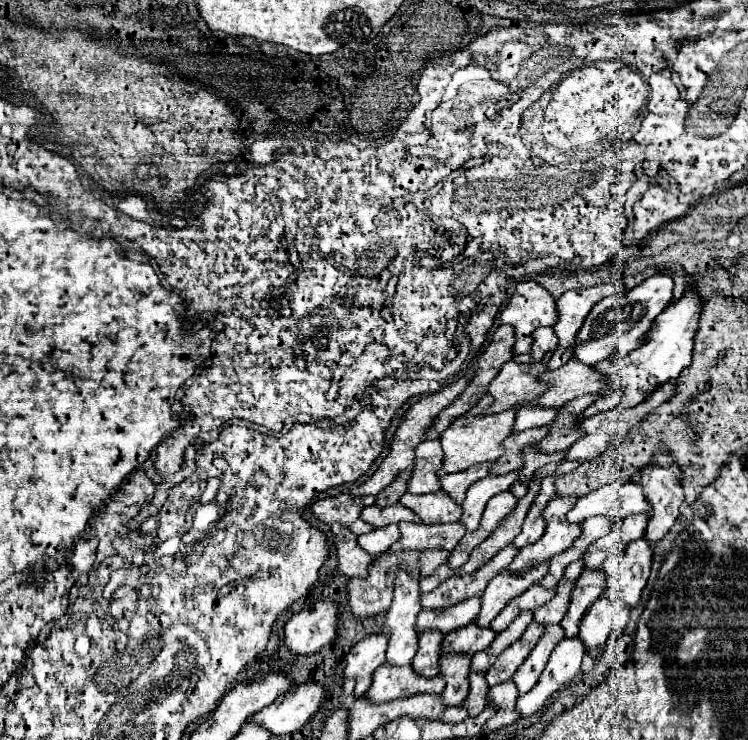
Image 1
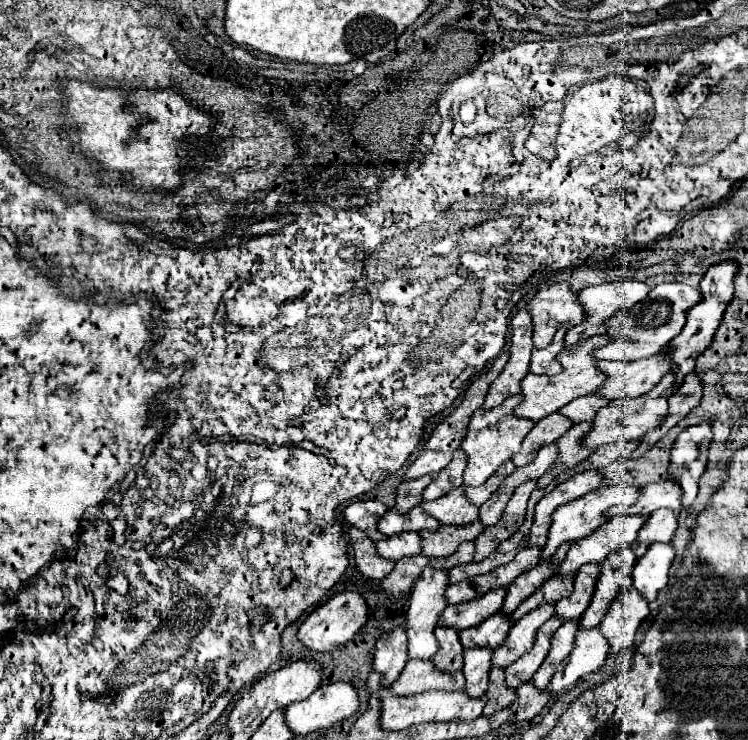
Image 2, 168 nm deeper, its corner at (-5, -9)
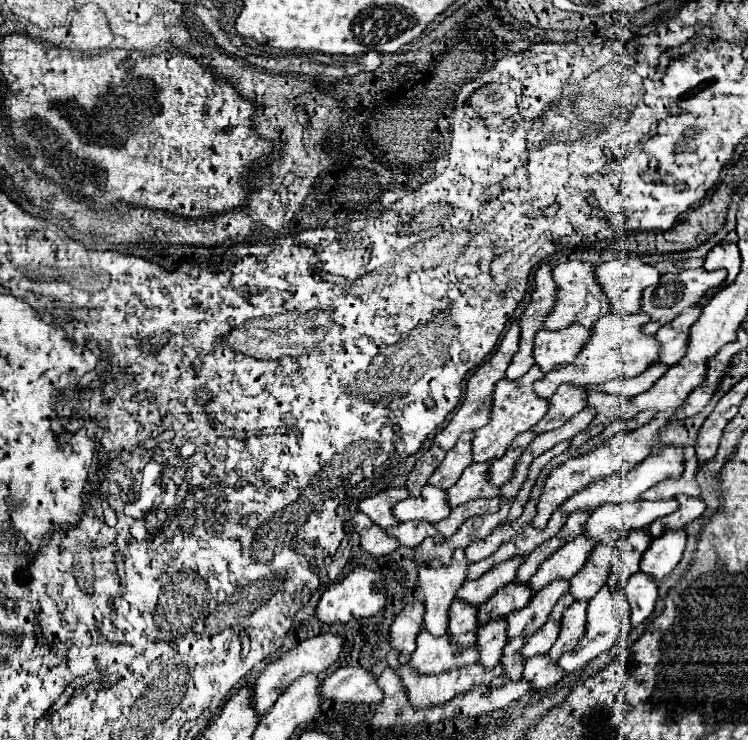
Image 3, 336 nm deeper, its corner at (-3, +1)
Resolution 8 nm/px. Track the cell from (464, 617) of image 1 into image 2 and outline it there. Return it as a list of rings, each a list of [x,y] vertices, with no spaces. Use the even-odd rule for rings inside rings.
[[[494,588],[492,592],[486,592],[476,600],[470,600],[464,604],[452,604],[442,612],[438,626],[448,626],[456,630],[478,626],[502,608],[504,596],[506,596],[506,588]]]

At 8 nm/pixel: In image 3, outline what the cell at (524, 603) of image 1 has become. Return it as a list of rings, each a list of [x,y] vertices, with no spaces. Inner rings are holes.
[[[582,536],[564,544],[554,556],[550,556],[546,562],[542,562],[542,566],[530,578],[530,582],[528,582],[530,590],[538,592],[558,578],[570,580],[584,566],[592,548],[594,548],[594,542],[586,542],[586,538],[582,538]]]

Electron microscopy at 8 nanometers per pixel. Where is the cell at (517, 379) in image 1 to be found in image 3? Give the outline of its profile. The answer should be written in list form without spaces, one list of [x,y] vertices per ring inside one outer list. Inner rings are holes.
[[[606,314],[602,316],[594,328],[590,330],[590,338],[584,348],[578,352],[572,364],[548,372],[542,380],[534,382],[534,392],[540,398],[550,398],[558,386],[572,384],[572,386],[588,386],[600,384],[614,378],[632,378],[642,374],[656,358],[658,358],[658,342],[654,336],[644,336],[640,332],[642,324],[646,324],[646,314]]]

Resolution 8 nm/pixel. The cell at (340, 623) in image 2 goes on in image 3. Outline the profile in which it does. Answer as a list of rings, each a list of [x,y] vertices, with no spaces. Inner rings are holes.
[[[356,568],[344,580],[332,584],[322,594],[322,598],[318,600],[314,616],[322,624],[348,624],[350,620],[360,620],[360,618],[376,616],[382,610],[384,600],[386,600],[386,596],[382,594],[384,586],[386,584],[382,584],[382,574],[380,572],[372,572],[368,568]]]

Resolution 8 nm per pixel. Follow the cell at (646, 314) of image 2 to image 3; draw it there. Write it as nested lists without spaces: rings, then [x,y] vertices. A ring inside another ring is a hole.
[[[704,268],[698,270],[686,270],[680,274],[664,274],[660,276],[660,282],[654,286],[648,286],[642,292],[642,312],[650,314],[650,322],[646,322],[642,326],[642,332],[648,336],[654,336],[662,326],[666,326],[668,322],[672,322],[684,308],[694,306],[698,302],[698,298],[702,298],[702,294],[706,294],[708,288],[714,288],[718,284],[722,284],[726,278],[726,270],[716,270],[716,272],[706,272]]]

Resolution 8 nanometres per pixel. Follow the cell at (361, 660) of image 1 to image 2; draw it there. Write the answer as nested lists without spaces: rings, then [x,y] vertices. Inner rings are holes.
[[[394,628],[392,632],[384,632],[376,642],[376,654],[374,654],[374,670],[380,672],[382,686],[390,686],[396,676],[404,670],[408,662],[408,638],[406,630]]]

